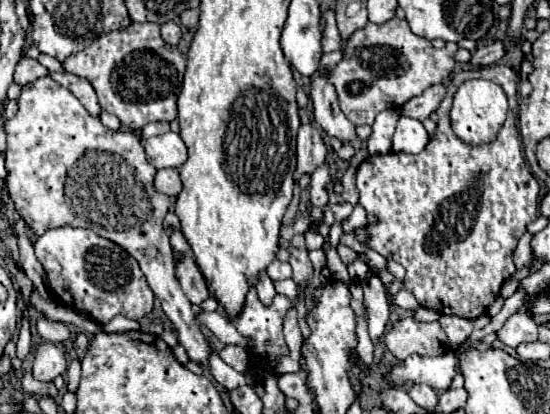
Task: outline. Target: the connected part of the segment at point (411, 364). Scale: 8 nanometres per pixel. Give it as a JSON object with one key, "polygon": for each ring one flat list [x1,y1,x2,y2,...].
{"polygon":[[447,351,437,357,409,355,409,359,401,361,389,373,391,383,407,385,407,383,427,383,435,391,447,391,457,373,457,355]]}

